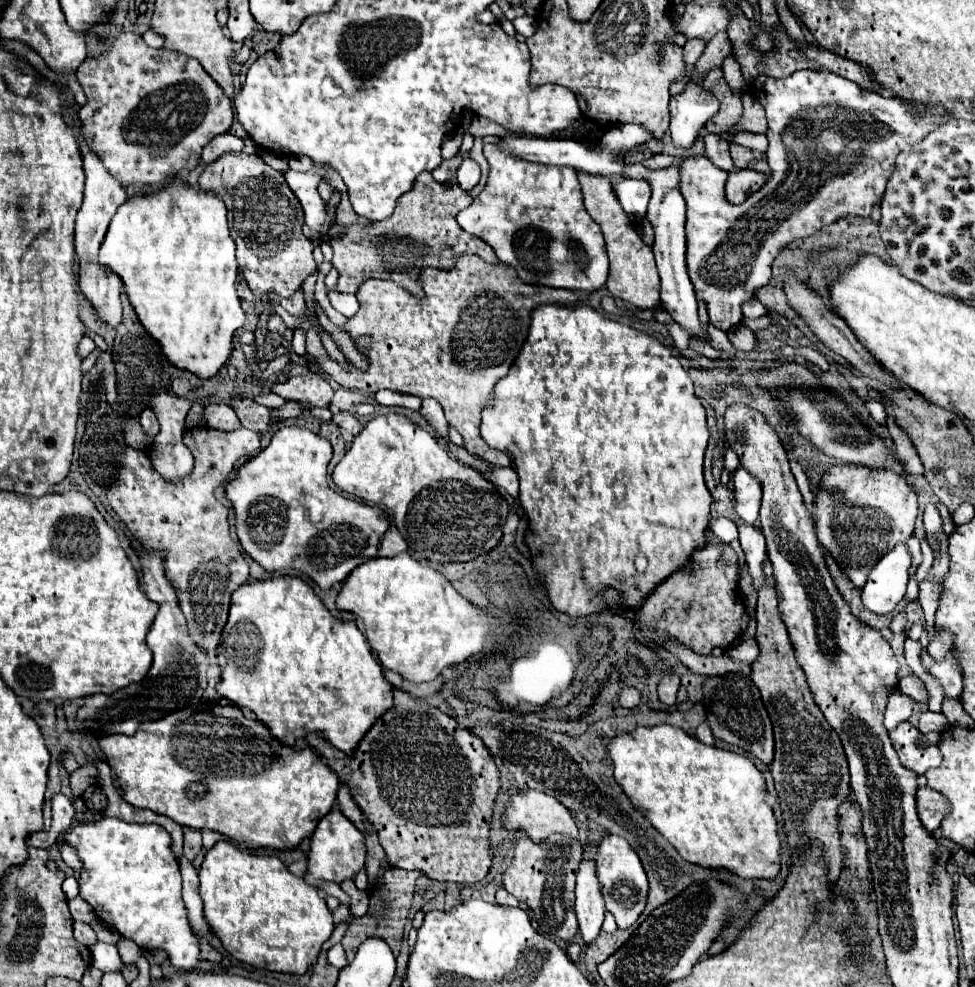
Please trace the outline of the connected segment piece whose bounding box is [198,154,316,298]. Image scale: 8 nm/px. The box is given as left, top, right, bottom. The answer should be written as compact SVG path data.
M224 154L206 166L198 178L198 188L220 196L228 210L230 234L236 242L238 268L256 294L278 294L290 298L302 282L316 270L314 246L302 234L304 212L284 180L284 174L270 168L256 154Z

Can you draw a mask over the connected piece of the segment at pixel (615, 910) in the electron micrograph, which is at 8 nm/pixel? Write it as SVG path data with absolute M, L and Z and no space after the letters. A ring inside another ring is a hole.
M608 836L602 840L600 852L598 852L598 876L602 884L602 894L606 900L606 910L616 918L616 924L620 930L630 928L646 908L648 878L638 854L630 848L630 844L624 838Z

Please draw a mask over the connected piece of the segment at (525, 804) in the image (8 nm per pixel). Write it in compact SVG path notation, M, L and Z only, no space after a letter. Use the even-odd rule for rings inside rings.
M528 790L524 794L514 794L506 806L504 818L508 832L524 830L536 844L548 840L556 832L578 838L578 828L570 810L542 792Z

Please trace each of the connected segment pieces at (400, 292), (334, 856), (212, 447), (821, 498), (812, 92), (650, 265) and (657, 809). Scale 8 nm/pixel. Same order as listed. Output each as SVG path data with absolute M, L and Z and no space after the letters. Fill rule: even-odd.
M462 256L458 260L458 270L452 272L442 272L440 278L442 282L436 282L432 278L426 280L426 298L418 300L414 294L410 294L408 290L404 290L402 286L398 286L396 282L388 282L388 280L366 280L360 288L358 288L358 302L360 302L360 310L344 324L344 332L352 338L352 342L356 342L362 336L368 336L372 346L366 348L362 354L368 358L370 366L362 372L350 372L348 368L342 368L324 348L322 340L320 340L320 322L316 318L316 322L310 320L310 312L304 310L304 316L292 316L279 304L269 301L275 311L284 320L284 324L292 330L302 330L306 336L306 350L308 356L320 366L320 372L314 374L306 374L306 376L292 376L286 384L272 384L272 392L278 394L284 400L294 400L298 402L304 410L312 408L312 406L328 406L328 402L332 400L334 394L330 388L330 382L324 379L324 374L330 376L336 384L350 388L350 390L360 390L364 394L374 396L380 388L388 388L388 390L398 390L398 392L406 392L406 394L414 394L418 398L434 398L440 402L440 406L446 412L446 420L450 426L454 426L462 438L464 438L464 446L470 454L480 456L492 464L498 466L510 466L510 458L508 454L490 448L482 436L480 436L480 410L484 406L484 402L490 398L490 392L494 388L494 384L508 374L512 362L516 360L518 352L522 350L526 338L528 338L528 328L530 328L530 314L542 306L542 304L558 304L558 306L576 306L580 302L588 302L590 294L586 292L576 292L576 290L556 290L556 288L544 288L544 286L534 286L534 284L524 284L514 268L508 268L504 264L484 264L484 260L480 260L478 256Z
M334 808L318 822L318 828L310 838L310 850L306 856L308 870L304 874L304 880L314 888L320 888L322 882L342 884L344 880L354 880L356 874L364 868L364 858L366 858L364 836L340 810Z
M196 426L184 430L182 442L194 456L194 468L188 476L166 480L154 470L148 450L124 448L118 456L120 468L116 472L116 482L108 486L106 496L108 504L134 538L146 548L164 548L166 572L174 582L180 608L188 620L188 634L200 648L206 648L206 652L214 656L228 620L230 596L248 580L246 558L230 538L228 508L214 498L214 490L226 480L238 458L258 454L260 436L248 428L222 432Z
M856 464L834 466L828 470L820 480L820 492L816 494L814 504L818 540L834 556L856 588L866 584L872 566L880 556L888 554L898 542L904 542L914 534L916 516L916 490L902 474ZM830 488L838 488L838 492L832 494Z
M800 70L788 78L776 80L770 76L756 76L752 80L752 94L762 104L768 120L768 164L772 176L768 182L748 196L740 206L732 206L725 196L728 173L716 168L706 156L680 158L670 154L656 154L642 164L646 168L670 168L676 166L680 174L680 194L686 200L686 268L694 284L696 300L706 302L710 324L722 332L742 322L740 304L754 298L754 292L768 284L770 266L774 258L792 240L812 236L820 228L844 218L844 216L870 216L872 206L884 196L886 184L894 174L896 158L908 150L914 142L922 140L928 132L936 130L946 116L940 106L912 106L898 98L884 98L876 92L860 88L856 82L846 80L834 72L824 70Z
M576 170L576 174L578 174L578 180L582 182L586 210L602 228L602 234L606 240L606 252L610 258L610 276L606 282L608 292L614 298L622 298L624 302L630 302L638 308L656 308L656 304L660 302L660 278L658 278L652 248L642 242L636 228L630 224L630 218L620 208L620 202L612 192L610 178L586 174L584 170L582 172Z
M660 724L652 728L636 728L630 734L620 734L608 746L614 762L614 778L652 826L678 850L678 854L696 866L730 870L746 880L776 878L780 872L780 836L776 816L766 804L766 780L748 756L706 746L688 736L684 730Z

